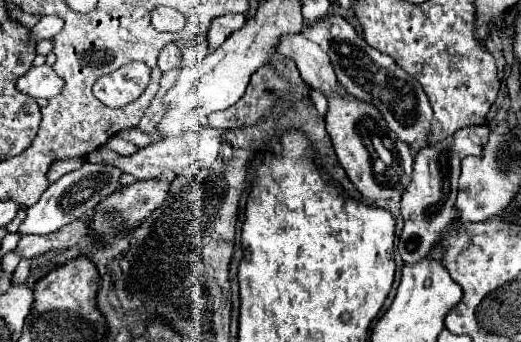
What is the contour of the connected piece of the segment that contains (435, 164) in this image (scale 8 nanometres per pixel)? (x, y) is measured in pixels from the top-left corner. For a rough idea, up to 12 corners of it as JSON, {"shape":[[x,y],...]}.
{"shape":[[463,127],[415,155],[401,197],[405,263],[453,223],[461,159],[489,127]]}

